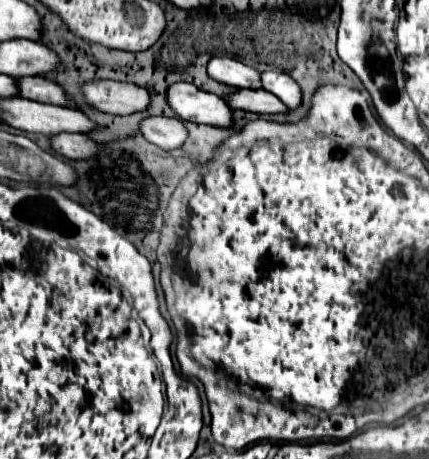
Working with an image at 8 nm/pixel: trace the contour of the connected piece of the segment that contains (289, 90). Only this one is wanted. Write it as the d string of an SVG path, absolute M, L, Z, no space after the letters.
M267 71L261 73L261 81L263 81L263 89L277 95L289 109L301 105L301 87L287 73Z

